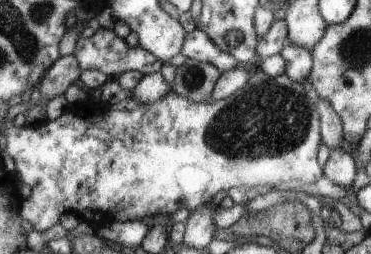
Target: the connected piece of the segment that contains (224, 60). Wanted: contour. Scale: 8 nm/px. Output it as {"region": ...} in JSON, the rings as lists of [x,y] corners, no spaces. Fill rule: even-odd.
{"region":[[[197,27],[188,33],[181,47],[181,53],[187,58],[211,63],[221,71],[229,71],[238,63],[237,59],[230,53],[221,51],[209,35]]]}

